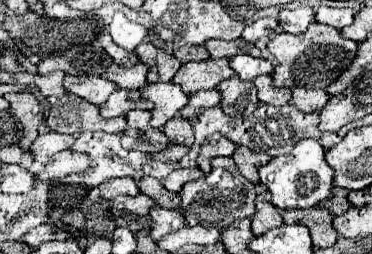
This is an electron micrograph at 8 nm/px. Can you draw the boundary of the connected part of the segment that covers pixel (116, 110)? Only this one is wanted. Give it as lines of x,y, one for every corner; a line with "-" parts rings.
116,89
108,101
104,105
100,105
100,115
104,117
120,117
120,115
126,115
128,111
132,109
152,109
152,105
148,101
130,101
128,99
128,93
130,91
122,91
122,89

